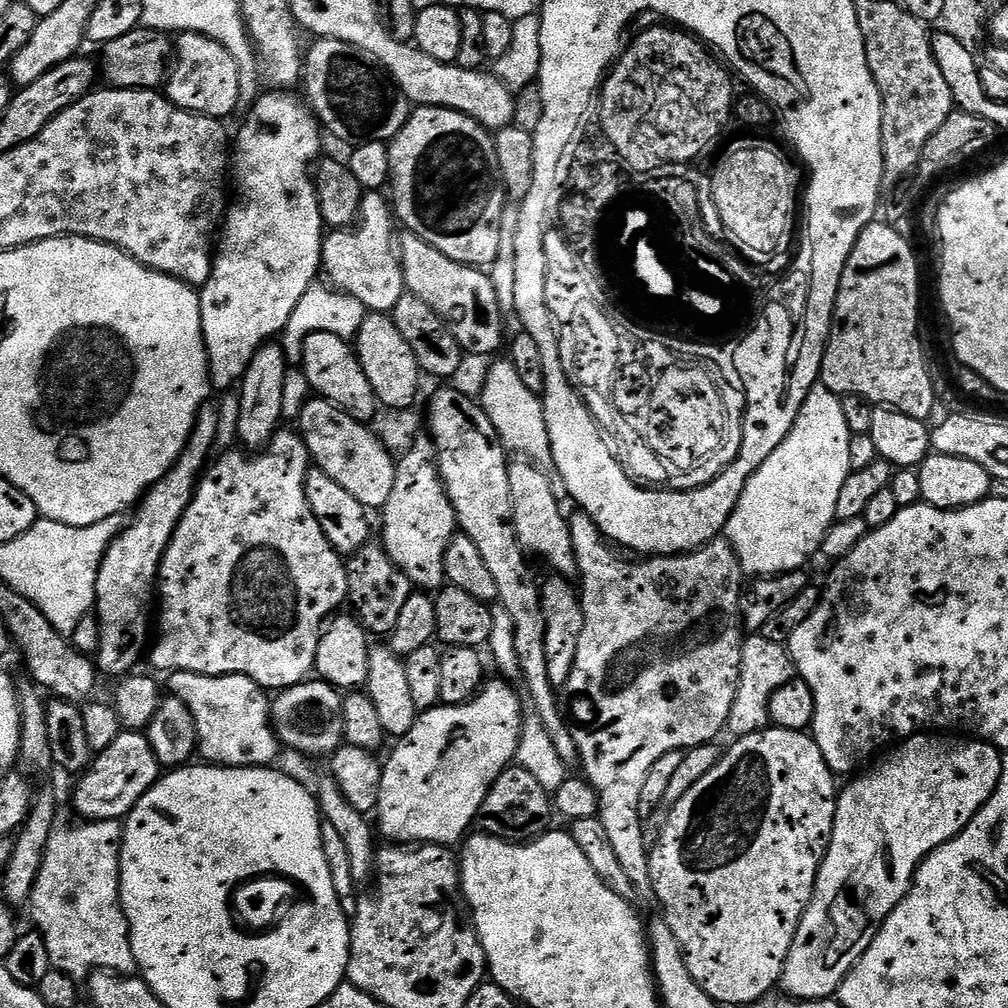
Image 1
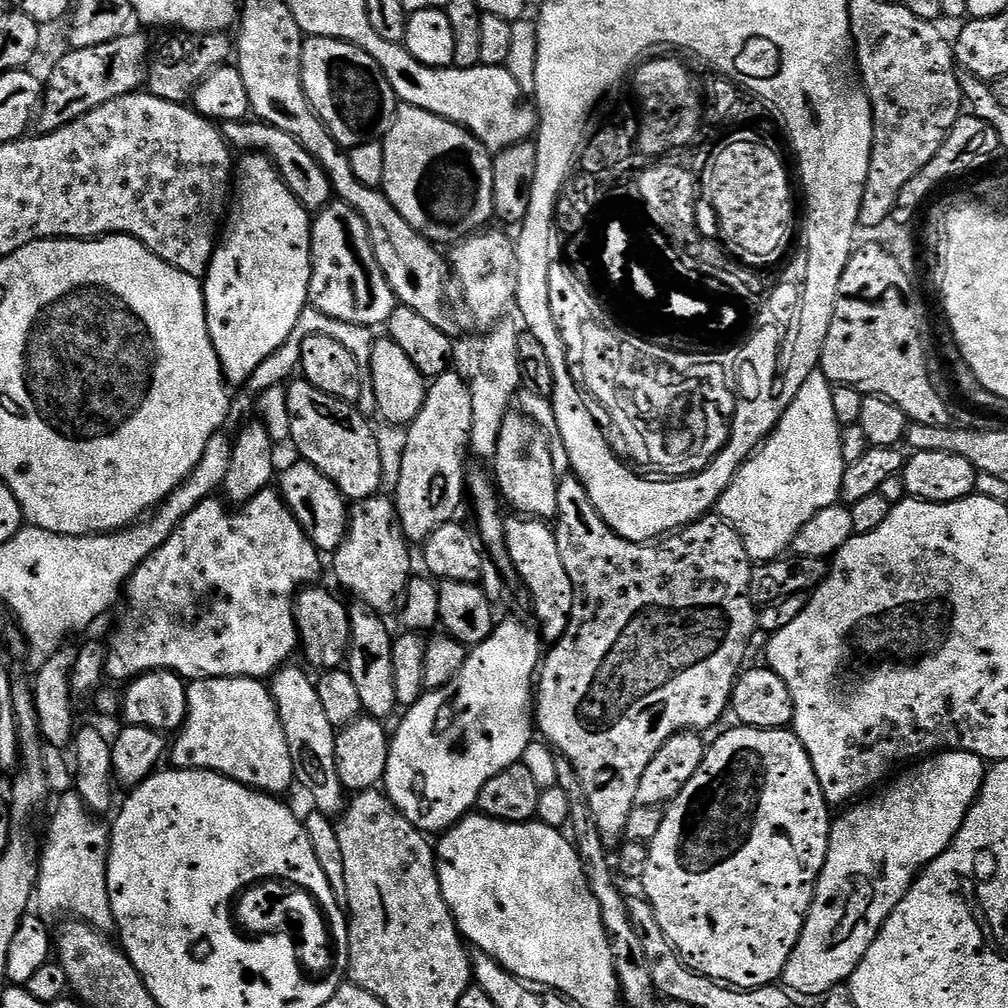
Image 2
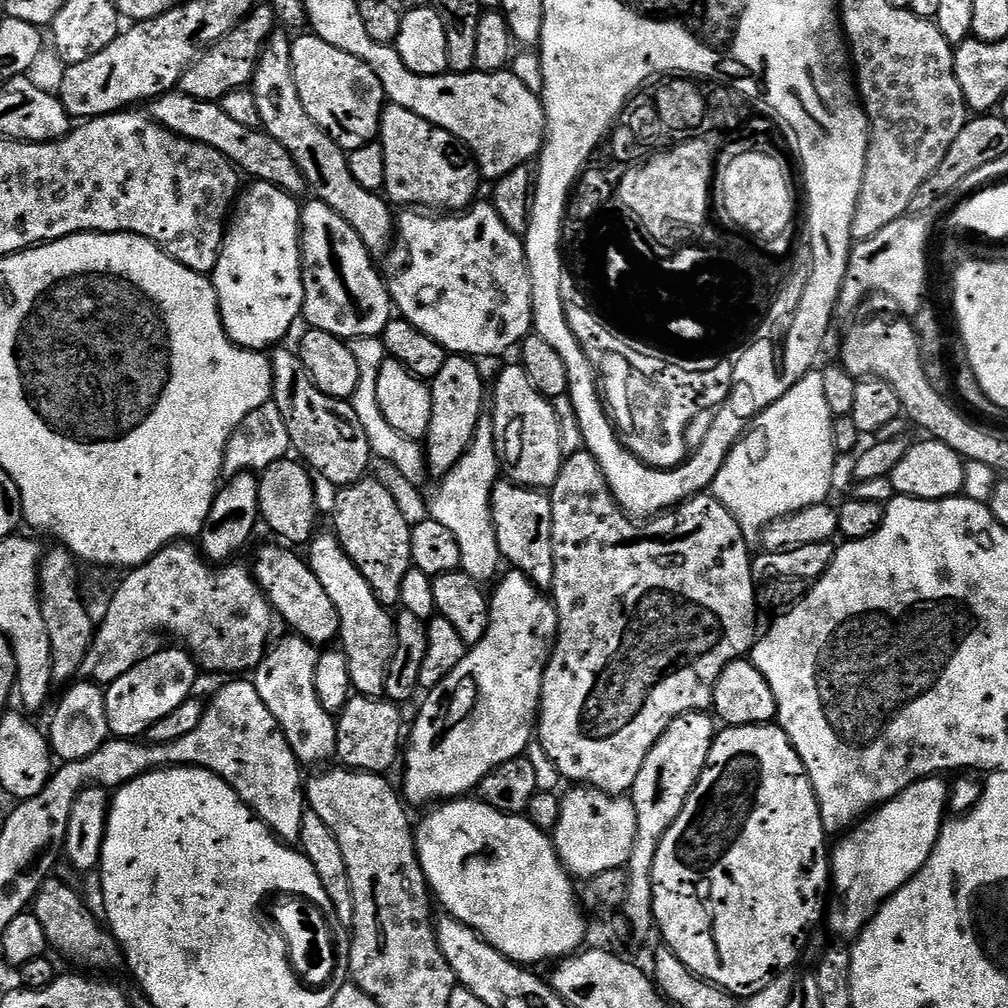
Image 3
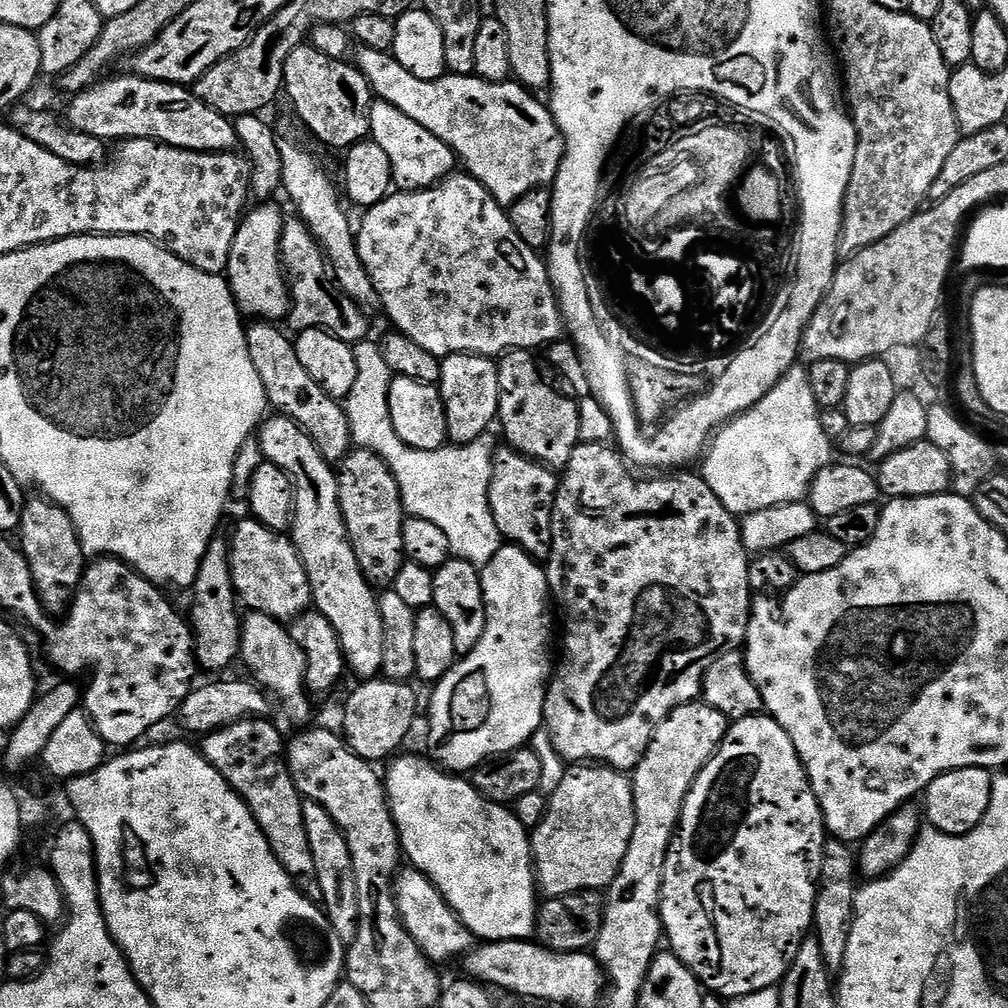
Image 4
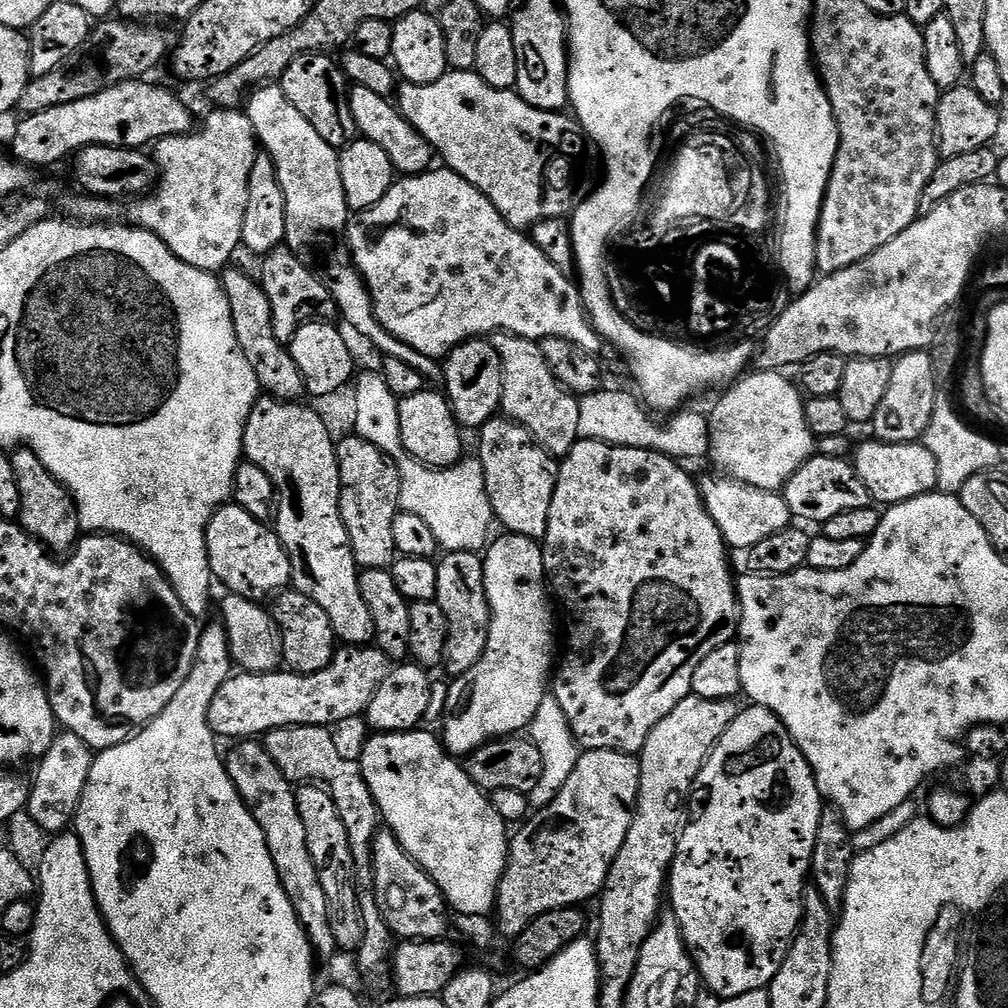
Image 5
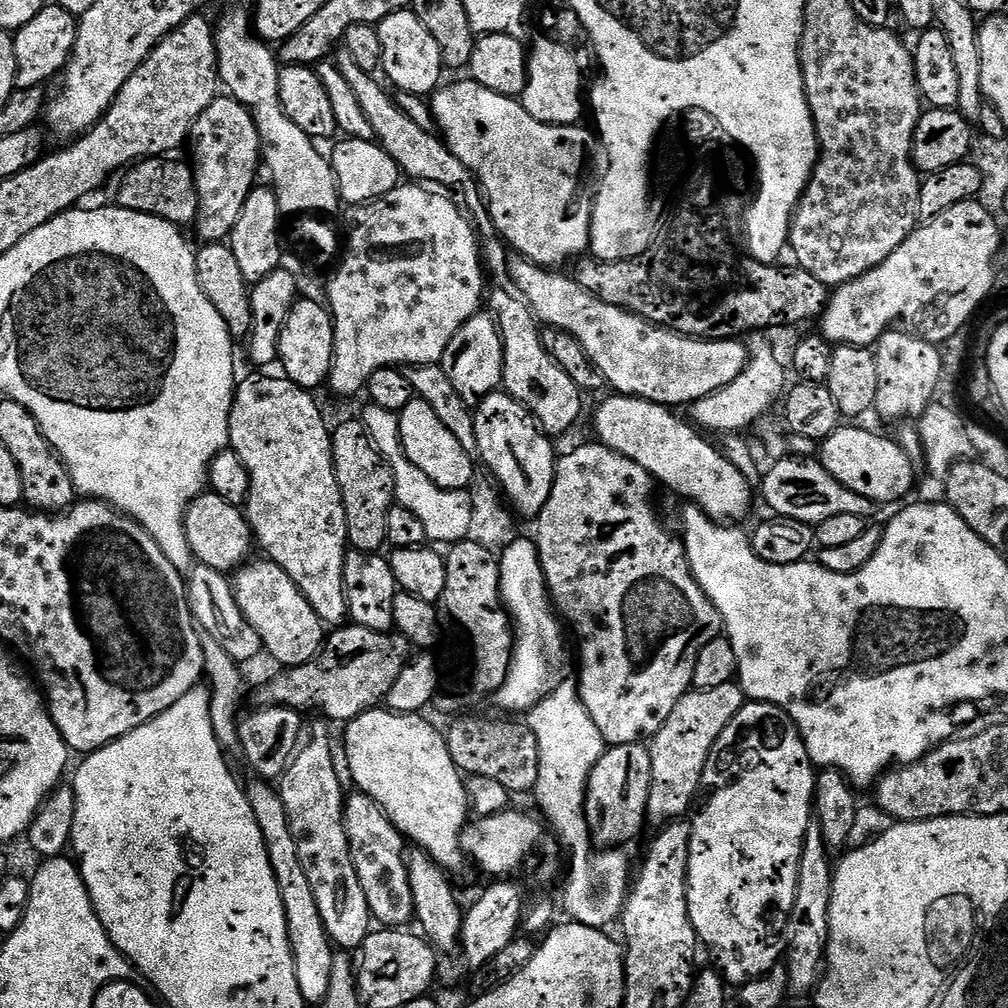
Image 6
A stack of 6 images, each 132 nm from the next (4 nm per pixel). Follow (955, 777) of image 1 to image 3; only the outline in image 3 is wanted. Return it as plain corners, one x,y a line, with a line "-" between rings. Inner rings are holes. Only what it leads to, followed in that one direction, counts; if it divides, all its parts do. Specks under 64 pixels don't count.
939,775
916,780
892,800
865,815
847,834
839,837
840,845
836,849
833,847
830,852
830,888
833,893
836,891
836,901
833,902
832,909
830,904
826,912
826,920
828,916
828,924
834,935
852,938
863,932
865,924
875,916
880,905
889,900
902,886
909,884
932,857
940,831
946,823
944,812
949,811
950,784
948,780
944,780
947,779

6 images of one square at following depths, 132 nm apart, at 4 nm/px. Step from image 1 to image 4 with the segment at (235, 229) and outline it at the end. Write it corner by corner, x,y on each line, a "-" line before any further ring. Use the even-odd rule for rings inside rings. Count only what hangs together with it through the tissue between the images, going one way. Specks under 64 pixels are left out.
260,202
255,205
257,208
247,213
241,219
238,230
234,234
234,246
230,246
230,258
228,259
228,267
226,269
226,279
228,282
228,288
232,291
232,297
236,300
236,307
240,309
241,313
245,317
256,316
252,318
259,318
264,322
280,322
288,315
288,309
290,307
290,293
286,283
286,273
280,263
280,239
282,238
282,230
284,229
284,221
286,219
285,213
280,213
280,208
276,205
276,202

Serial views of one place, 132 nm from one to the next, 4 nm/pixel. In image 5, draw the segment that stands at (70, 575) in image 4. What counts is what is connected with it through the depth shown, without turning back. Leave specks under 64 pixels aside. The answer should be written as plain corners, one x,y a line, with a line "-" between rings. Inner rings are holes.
19,447
11,453
14,466
14,478
18,482
20,491
20,511
18,523
25,532
30,533
34,539
39,540
49,553
68,554
76,547
76,541
81,539
82,529
80,519
76,513
76,504
72,501
72,495
63,488
42,466
42,460
32,450

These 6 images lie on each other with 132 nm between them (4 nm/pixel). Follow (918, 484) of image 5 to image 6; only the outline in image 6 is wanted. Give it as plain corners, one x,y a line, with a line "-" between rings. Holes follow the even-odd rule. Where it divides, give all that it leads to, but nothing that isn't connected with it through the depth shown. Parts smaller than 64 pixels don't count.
837,428
819,445
818,459
835,480
842,482
842,486
877,505
892,504
912,488
914,462
900,449
895,439
875,436
864,428

